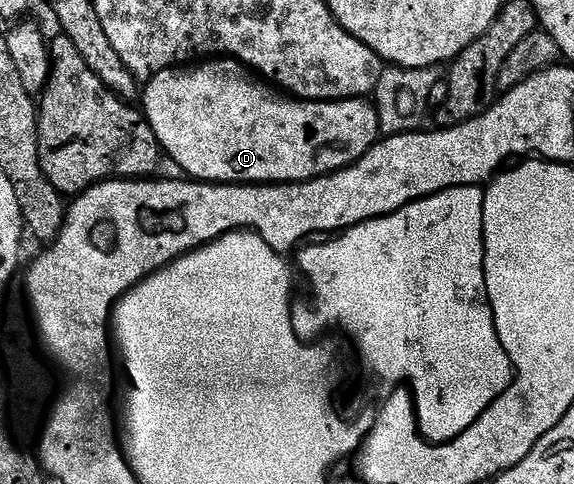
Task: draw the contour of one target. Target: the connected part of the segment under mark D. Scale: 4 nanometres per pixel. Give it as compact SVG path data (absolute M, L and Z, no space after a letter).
M210 58L193 66L164 70L145 85L144 100L145 96L144 115L156 134L161 151L173 158L187 177L198 182L301 184L304 180L328 176L355 164L380 139L378 109L369 99L291 98L279 94L267 81L233 58Z

